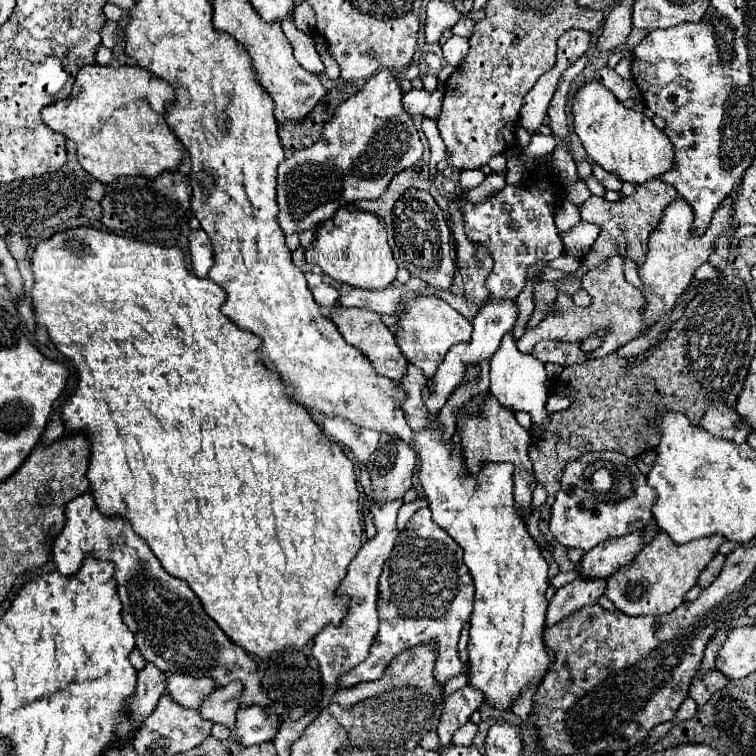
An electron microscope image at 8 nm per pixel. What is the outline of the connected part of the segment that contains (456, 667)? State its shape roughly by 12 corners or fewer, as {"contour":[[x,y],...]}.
{"contour":[[418,509],[384,563],[378,639],[338,687],[380,679],[420,643],[436,683],[468,671],[474,583]]}

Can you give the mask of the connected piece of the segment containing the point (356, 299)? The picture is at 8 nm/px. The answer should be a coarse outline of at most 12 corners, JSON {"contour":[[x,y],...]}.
{"contour":[[352,289],[334,307],[358,307],[394,315],[402,291]]}

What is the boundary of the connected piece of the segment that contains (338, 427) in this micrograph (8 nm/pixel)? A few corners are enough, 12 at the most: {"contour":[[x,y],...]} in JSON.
{"contour":[[324,419],[324,433],[364,465],[376,451],[370,429]]}

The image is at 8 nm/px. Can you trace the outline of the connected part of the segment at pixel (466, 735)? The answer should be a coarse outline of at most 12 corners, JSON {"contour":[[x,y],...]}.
{"contour":[[472,721],[454,733],[458,745],[470,745],[478,725]]}

